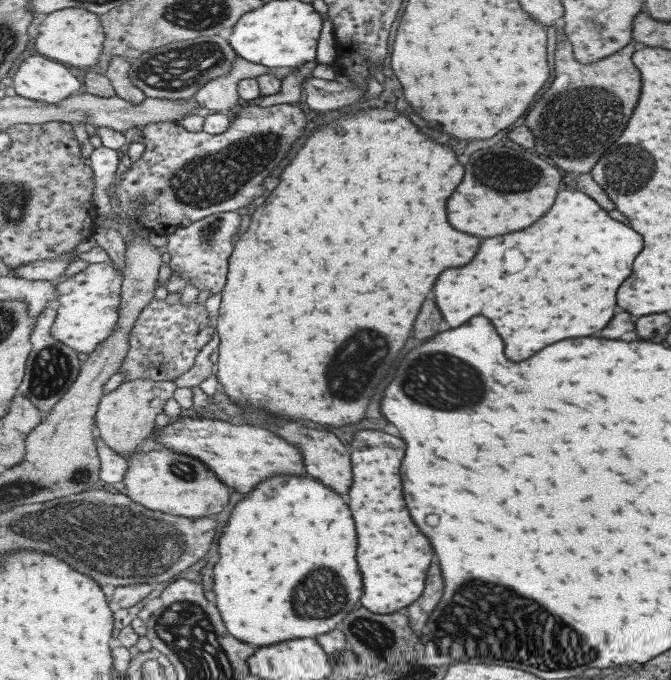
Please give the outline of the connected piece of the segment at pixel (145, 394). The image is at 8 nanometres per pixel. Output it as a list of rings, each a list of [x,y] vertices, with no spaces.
[[[133,380],[133,382],[121,382],[111,392],[105,392],[99,403],[96,427],[102,440],[121,456],[129,456],[137,452],[137,448],[152,437],[155,430],[155,418],[164,412],[166,404],[172,398],[176,384],[171,380]]]

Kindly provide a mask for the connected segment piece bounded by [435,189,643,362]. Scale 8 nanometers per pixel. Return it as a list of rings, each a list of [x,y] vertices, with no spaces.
[[[576,189],[563,190],[563,194],[559,194],[559,198],[555,202],[555,210],[551,210],[551,214],[547,214],[547,218],[543,222],[539,222],[539,226],[533,226],[531,230],[523,230],[519,234],[507,234],[507,238],[487,238],[483,242],[483,250],[479,250],[479,258],[475,258],[475,262],[471,262],[471,266],[443,272],[443,278],[439,278],[439,286],[435,286],[437,304],[445,316],[445,320],[453,328],[467,324],[475,316],[491,318],[491,322],[495,322],[495,328],[499,330],[499,334],[503,334],[503,340],[507,342],[507,358],[511,358],[513,362],[521,362],[521,360],[531,358],[535,352],[543,350],[549,344],[561,342],[565,338],[579,338],[579,336],[583,338],[583,336],[589,336],[589,334],[601,330],[607,324],[607,320],[611,320],[611,316],[615,314],[615,288],[619,288],[621,282],[631,274],[633,258],[639,254],[641,248],[643,248],[641,236],[637,232],[633,232],[629,226],[623,226],[623,224],[611,220],[607,216],[607,212],[601,210],[591,198],[587,197],[587,194]]]

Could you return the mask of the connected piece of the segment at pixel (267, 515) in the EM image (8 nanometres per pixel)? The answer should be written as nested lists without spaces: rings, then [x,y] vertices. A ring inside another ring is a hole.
[[[277,476],[241,500],[219,540],[221,560],[214,566],[214,594],[231,634],[247,644],[273,646],[297,638],[314,638],[337,629],[363,596],[357,562],[357,524],[345,500],[307,476]]]

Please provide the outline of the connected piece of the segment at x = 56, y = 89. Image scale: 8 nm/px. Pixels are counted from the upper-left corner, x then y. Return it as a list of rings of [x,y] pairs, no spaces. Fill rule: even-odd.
[[[36,52],[27,57],[17,69],[13,77],[13,84],[17,94],[45,103],[57,103],[81,90],[81,75],[69,70],[69,67],[55,59],[47,58]]]

